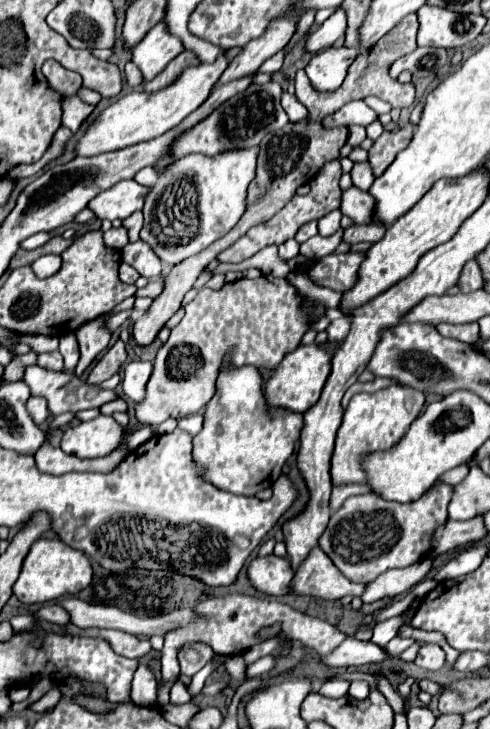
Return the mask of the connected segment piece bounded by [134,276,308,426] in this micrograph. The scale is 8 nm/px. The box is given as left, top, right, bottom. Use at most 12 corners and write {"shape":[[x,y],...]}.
{"shape":[[288,278],[202,288],[158,350],[138,424],[200,412],[222,358],[276,368],[308,318]]}

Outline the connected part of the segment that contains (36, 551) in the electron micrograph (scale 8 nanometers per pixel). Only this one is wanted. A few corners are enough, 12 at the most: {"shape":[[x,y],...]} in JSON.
{"shape":[[38,538],[14,594],[44,604],[92,582],[84,552]]}

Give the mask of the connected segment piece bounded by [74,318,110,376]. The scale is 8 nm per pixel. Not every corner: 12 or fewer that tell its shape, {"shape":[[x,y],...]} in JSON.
{"shape":[[104,318],[86,322],[76,330],[80,362],[76,374],[108,346],[110,332]]}

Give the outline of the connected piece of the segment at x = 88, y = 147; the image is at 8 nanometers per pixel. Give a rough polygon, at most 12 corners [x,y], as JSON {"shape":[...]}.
{"shape":[[228,60],[188,68],[164,92],[130,92],[76,144],[96,156],[162,136],[208,96]]}

